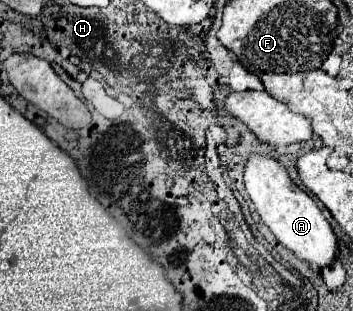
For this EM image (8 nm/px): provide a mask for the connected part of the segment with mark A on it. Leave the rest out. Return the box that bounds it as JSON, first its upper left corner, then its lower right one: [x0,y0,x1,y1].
[245,153,337,265]

